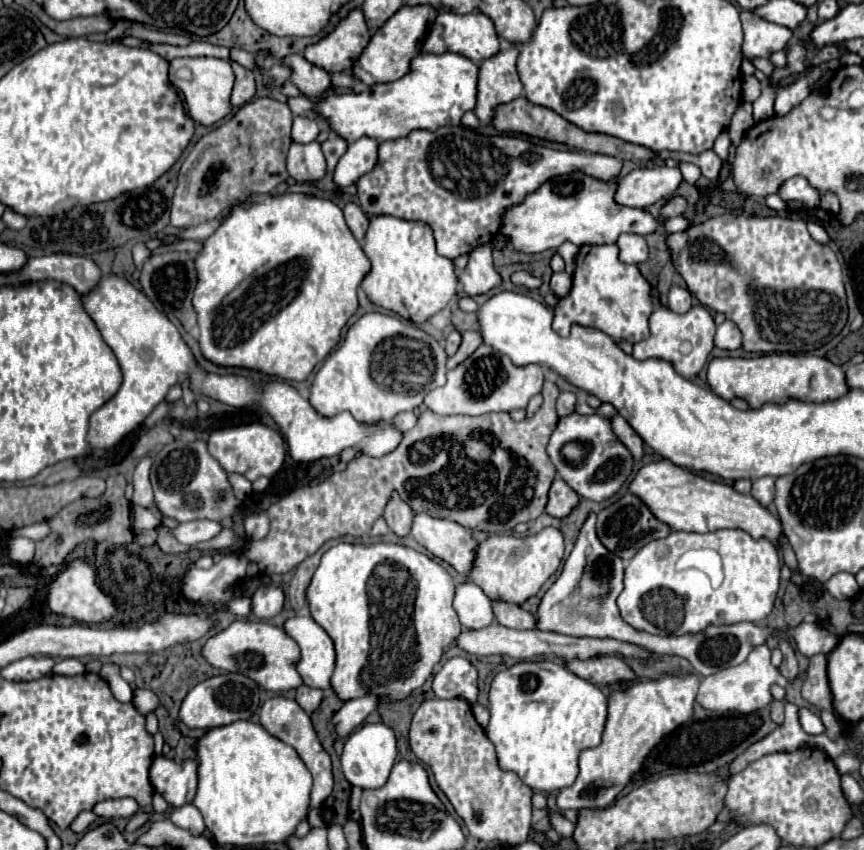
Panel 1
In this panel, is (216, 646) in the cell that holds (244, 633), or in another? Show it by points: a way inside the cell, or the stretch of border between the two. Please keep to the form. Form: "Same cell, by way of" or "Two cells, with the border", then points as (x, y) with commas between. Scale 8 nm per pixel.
Same cell, by way of (230, 636)

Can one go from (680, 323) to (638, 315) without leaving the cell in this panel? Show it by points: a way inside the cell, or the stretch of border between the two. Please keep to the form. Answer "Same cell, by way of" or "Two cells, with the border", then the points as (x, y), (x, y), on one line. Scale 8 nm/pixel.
Two cells, with the border (633, 345), (636, 344), (636, 342), (640, 342), (640, 340), (645, 340), (645, 337), (649, 336), (649, 319), (652, 315), (654, 307)

